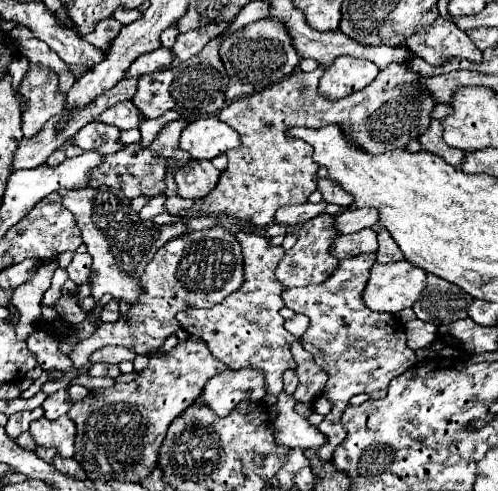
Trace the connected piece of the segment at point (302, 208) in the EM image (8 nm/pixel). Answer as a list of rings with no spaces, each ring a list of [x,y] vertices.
[[[324,200],[317,204],[303,203],[303,205],[285,205],[285,207],[277,209],[275,223],[293,225],[293,227],[295,227],[295,225],[303,225],[305,221],[321,215],[325,207],[327,207],[327,202]]]

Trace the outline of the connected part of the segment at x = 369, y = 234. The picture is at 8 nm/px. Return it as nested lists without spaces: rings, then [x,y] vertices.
[[[361,229],[351,235],[337,235],[331,245],[331,253],[337,259],[347,259],[375,251],[377,251],[377,233],[373,229]]]

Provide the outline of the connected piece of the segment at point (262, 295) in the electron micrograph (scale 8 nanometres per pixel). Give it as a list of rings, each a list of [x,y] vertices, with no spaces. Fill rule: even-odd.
[[[241,231],[237,233],[237,241],[241,243],[245,257],[245,283],[241,289],[211,309],[189,307],[177,313],[177,321],[189,335],[199,337],[209,351],[213,351],[213,357],[219,357],[219,361],[227,367],[255,367],[265,371],[267,394],[278,396],[283,391],[281,375],[287,369],[297,367],[289,351],[289,343],[295,341],[295,337],[285,331],[283,321],[277,321],[277,313],[283,307],[283,285],[275,279],[275,267],[285,251],[283,247],[275,247],[265,237],[253,233]]]

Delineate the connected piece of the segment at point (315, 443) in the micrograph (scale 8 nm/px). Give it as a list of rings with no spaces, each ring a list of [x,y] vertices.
[[[281,393],[277,399],[279,415],[275,421],[275,443],[285,445],[289,449],[319,449],[327,441],[327,437],[317,427],[313,427],[305,417],[295,413],[295,398],[287,393]]]

